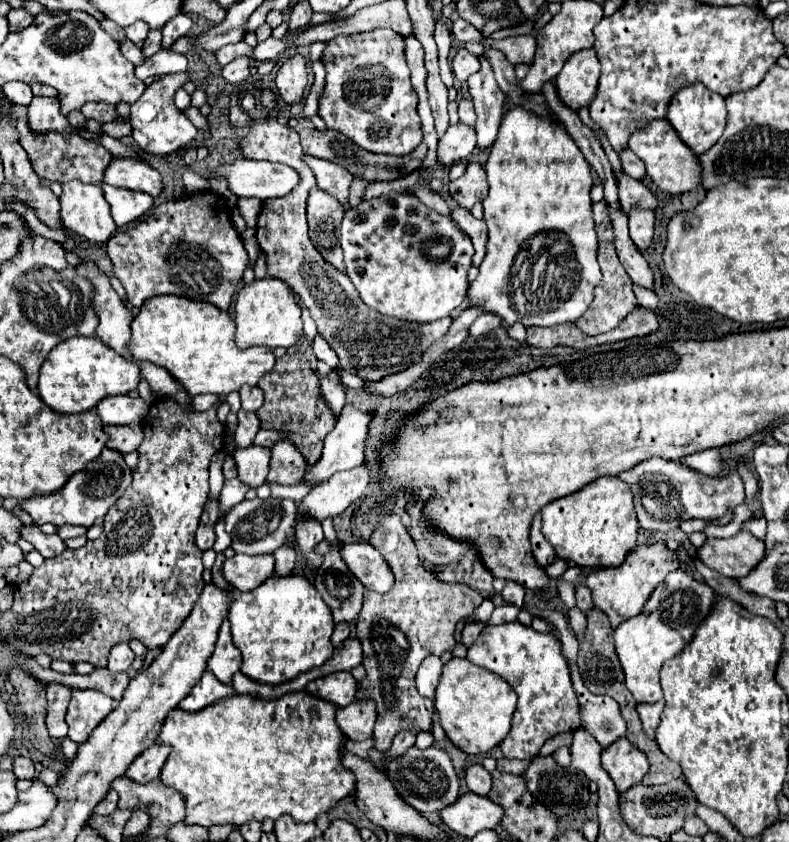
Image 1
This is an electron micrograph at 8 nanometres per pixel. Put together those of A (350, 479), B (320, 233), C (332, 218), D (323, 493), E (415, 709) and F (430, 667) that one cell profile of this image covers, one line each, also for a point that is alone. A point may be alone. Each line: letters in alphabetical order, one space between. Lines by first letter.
A D
B C
E
F

